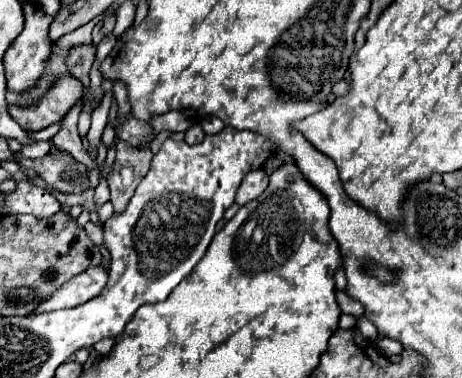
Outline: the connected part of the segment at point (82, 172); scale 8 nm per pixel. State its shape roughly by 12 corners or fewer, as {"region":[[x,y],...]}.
{"region":[[66,151],[22,159],[48,187],[62,193],[90,189],[88,169]]}

